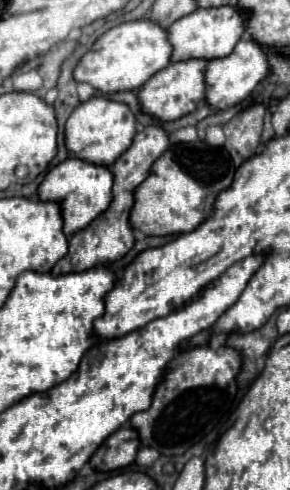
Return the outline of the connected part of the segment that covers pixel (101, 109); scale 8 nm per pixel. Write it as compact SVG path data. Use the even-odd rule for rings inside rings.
M94 97L86 103L80 103L68 117L64 127L64 143L74 157L86 163L110 167L110 163L114 163L114 159L118 159L118 155L122 155L122 151L130 147L134 133L136 133L136 121L132 111L124 103Z

